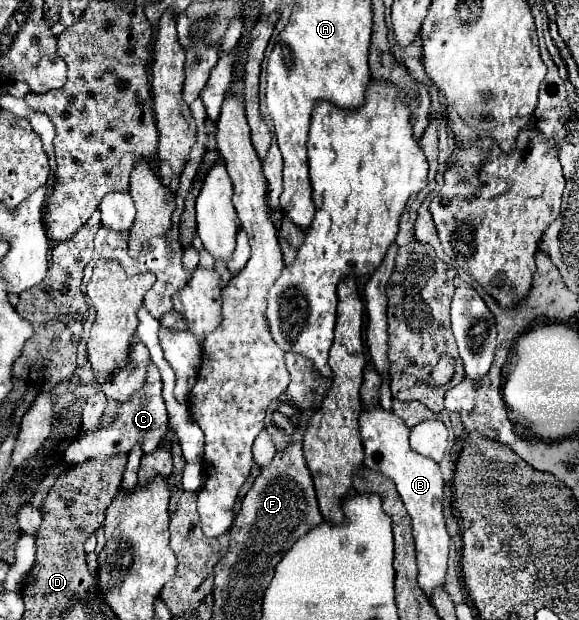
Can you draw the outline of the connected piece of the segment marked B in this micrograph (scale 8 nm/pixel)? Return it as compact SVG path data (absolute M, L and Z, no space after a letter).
M364 409L360 415L360 433L364 445L364 467L384 473L384 477L392 479L406 509L412 517L414 541L416 541L416 559L418 559L418 585L424 595L430 599L436 589L440 589L446 581L448 569L448 547L450 535L446 531L444 515L442 515L442 499L444 499L444 479L436 461L420 457L408 445L410 429L404 421L380 409Z

